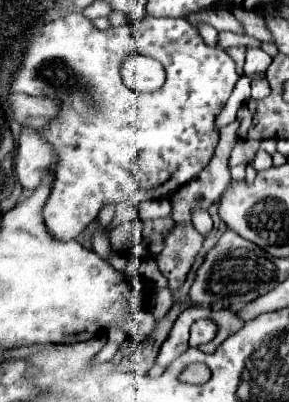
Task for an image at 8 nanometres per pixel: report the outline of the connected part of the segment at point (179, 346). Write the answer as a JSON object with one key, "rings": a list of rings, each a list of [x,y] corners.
{"rings":[[[198,305],[184,309],[184,311],[178,315],[178,319],[174,321],[168,339],[162,343],[160,353],[158,353],[158,357],[156,357],[156,365],[168,367],[174,357],[178,357],[180,353],[184,353],[184,351],[188,349],[188,331],[190,331],[190,325],[192,325],[194,321],[202,319],[202,317],[214,317],[214,321],[224,321],[222,309],[220,309],[220,311],[212,311],[212,309],[198,307]]]}

